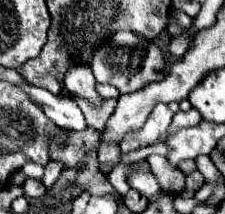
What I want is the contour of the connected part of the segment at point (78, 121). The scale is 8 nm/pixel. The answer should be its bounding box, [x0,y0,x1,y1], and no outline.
[18,84,86,130]

